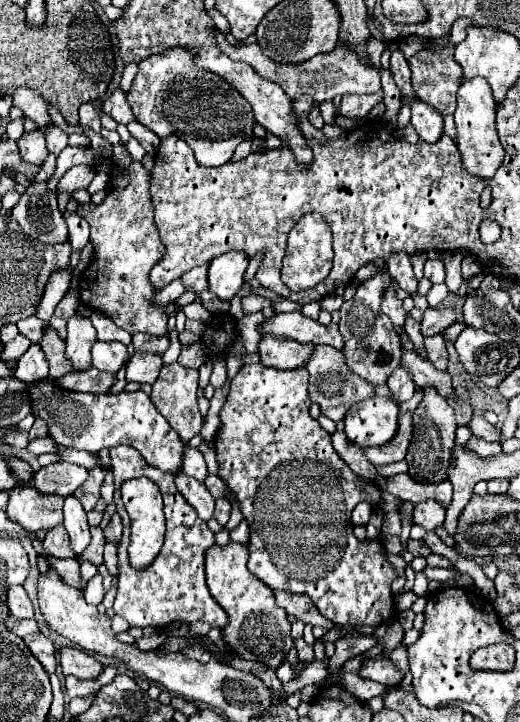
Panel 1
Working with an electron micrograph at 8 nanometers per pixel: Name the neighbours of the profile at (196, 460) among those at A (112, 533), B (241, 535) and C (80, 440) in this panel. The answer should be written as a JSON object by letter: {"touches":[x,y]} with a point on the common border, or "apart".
{"A":"apart","B":"apart","C":{"touches":[182,457]}}

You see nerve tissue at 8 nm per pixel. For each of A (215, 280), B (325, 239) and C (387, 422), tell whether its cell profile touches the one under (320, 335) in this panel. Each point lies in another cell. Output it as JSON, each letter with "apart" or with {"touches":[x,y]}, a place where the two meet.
{"A":"apart","B":"apart","C":"apart"}

